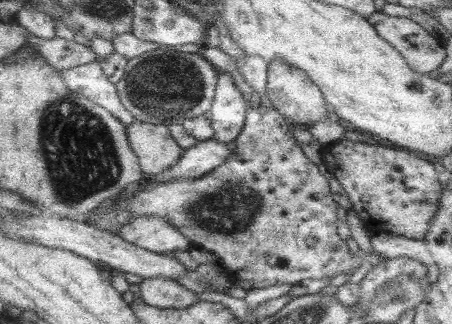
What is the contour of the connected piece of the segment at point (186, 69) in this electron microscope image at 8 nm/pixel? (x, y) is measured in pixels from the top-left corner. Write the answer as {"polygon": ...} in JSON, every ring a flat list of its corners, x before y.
{"polygon":[[175,48,149,51,128,59,123,76,116,82,117,94,123,106,131,112,137,121,162,124,182,124,188,118,204,115,213,104,216,84,220,71,196,51,193,53,179,51]]}

